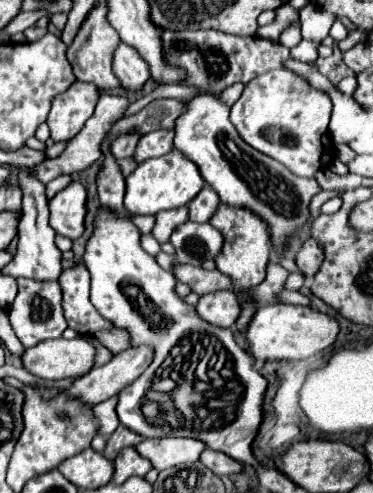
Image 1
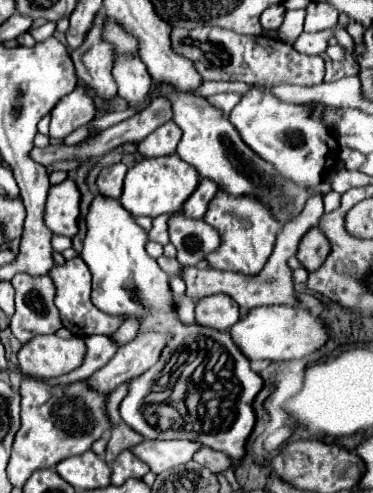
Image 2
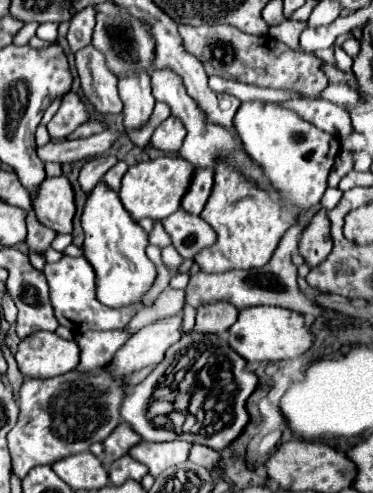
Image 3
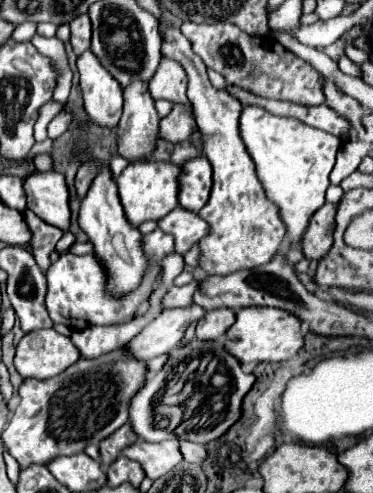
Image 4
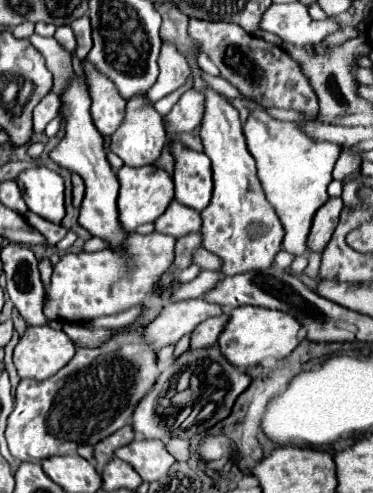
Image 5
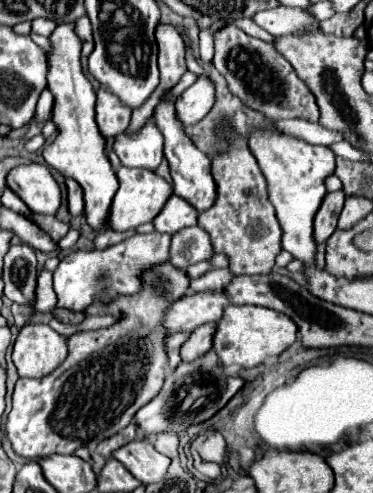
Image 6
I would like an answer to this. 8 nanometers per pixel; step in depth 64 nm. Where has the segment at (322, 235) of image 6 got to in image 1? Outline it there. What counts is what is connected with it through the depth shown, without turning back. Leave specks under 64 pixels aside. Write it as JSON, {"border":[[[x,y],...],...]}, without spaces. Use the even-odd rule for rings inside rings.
{"border":[[[306,238],[306,242],[302,244],[302,248],[296,254],[296,266],[306,278],[312,278],[318,272],[322,258],[324,258],[324,252],[322,252],[320,244],[316,244],[316,240]]]}

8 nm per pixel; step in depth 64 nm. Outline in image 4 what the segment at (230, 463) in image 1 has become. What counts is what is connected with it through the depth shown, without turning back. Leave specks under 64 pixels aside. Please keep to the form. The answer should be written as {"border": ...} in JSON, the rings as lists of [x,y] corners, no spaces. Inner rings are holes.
{"border":[[[184,440],[184,442],[182,442],[182,454],[184,454],[184,460],[186,460],[186,462],[200,464],[200,462],[206,460],[208,450],[206,450],[206,446],[202,446],[202,444],[194,444],[194,442]]]}

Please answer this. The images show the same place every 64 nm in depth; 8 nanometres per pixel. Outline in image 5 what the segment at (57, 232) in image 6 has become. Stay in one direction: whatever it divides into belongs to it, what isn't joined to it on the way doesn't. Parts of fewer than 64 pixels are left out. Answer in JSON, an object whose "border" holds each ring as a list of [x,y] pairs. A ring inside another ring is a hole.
{"border":[[[26,212],[24,216],[26,216],[28,224],[30,224],[32,228],[36,228],[36,230],[46,238],[46,246],[56,246],[56,242],[62,240],[62,238],[66,236],[66,232],[68,232],[64,226],[60,226],[60,224],[56,226],[56,224],[48,222],[48,220],[40,218],[40,216],[36,216],[34,212]]]}

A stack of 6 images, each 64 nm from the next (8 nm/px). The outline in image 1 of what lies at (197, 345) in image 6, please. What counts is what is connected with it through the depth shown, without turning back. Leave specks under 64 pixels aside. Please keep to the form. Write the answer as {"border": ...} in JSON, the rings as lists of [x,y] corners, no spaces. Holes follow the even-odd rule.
{"border":[[[220,290],[220,292],[204,294],[196,310],[206,322],[214,326],[232,328],[236,324],[236,316],[240,314],[240,304],[238,298],[232,294],[232,290]]]}

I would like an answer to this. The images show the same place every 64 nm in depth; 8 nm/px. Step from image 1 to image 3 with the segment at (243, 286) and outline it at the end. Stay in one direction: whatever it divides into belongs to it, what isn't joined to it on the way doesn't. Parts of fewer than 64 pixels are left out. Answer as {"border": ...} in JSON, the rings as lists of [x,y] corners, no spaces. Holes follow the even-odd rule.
{"border":[[[218,164],[214,172],[214,190],[200,214],[218,234],[218,240],[212,248],[204,248],[196,256],[196,264],[204,272],[226,272],[226,270],[252,270],[262,268],[274,254],[282,234],[288,230],[288,222],[280,214],[280,206],[256,188],[256,184],[238,176],[232,166]]]}

